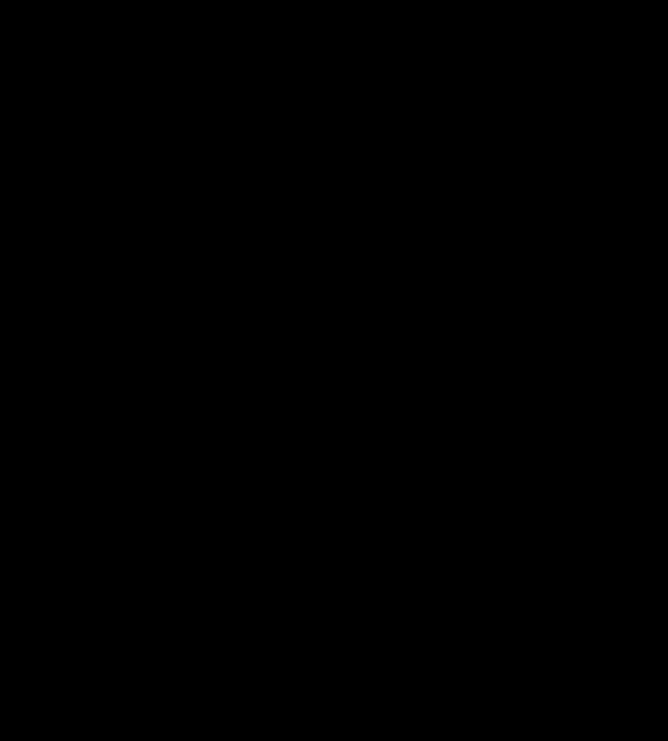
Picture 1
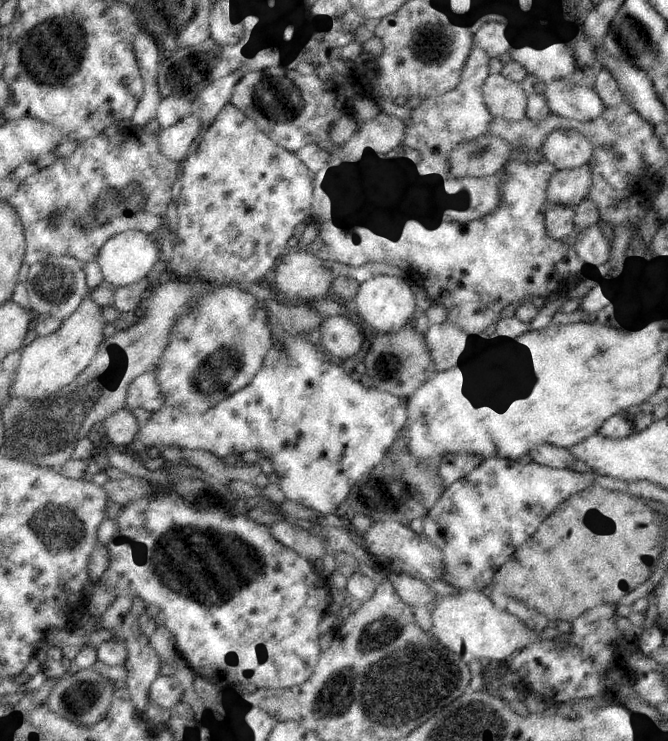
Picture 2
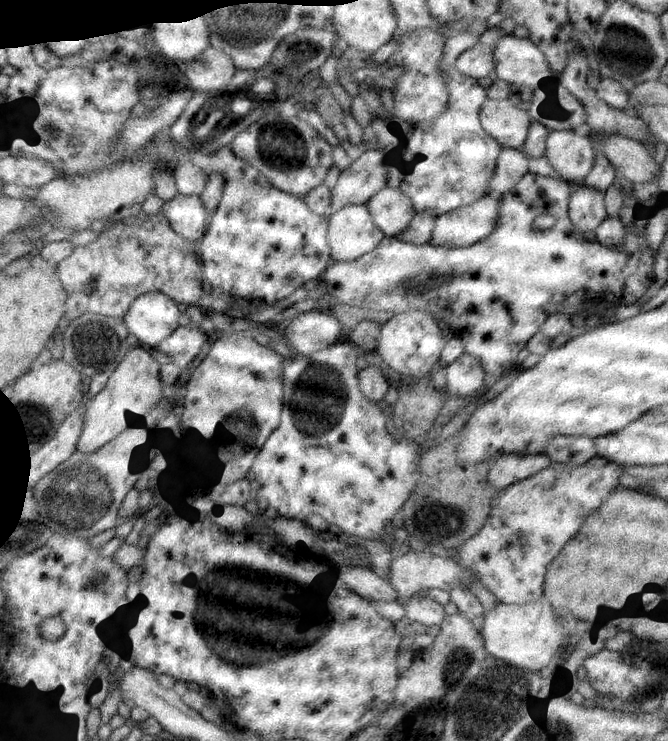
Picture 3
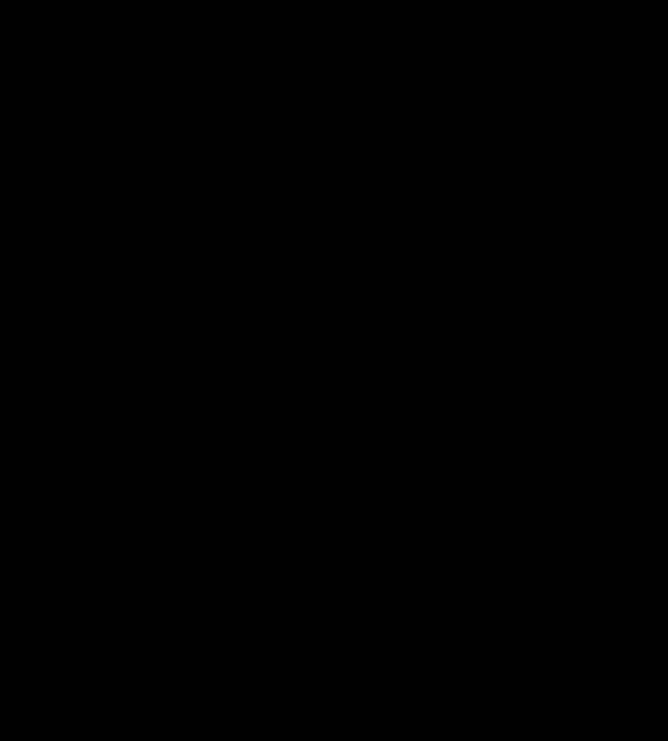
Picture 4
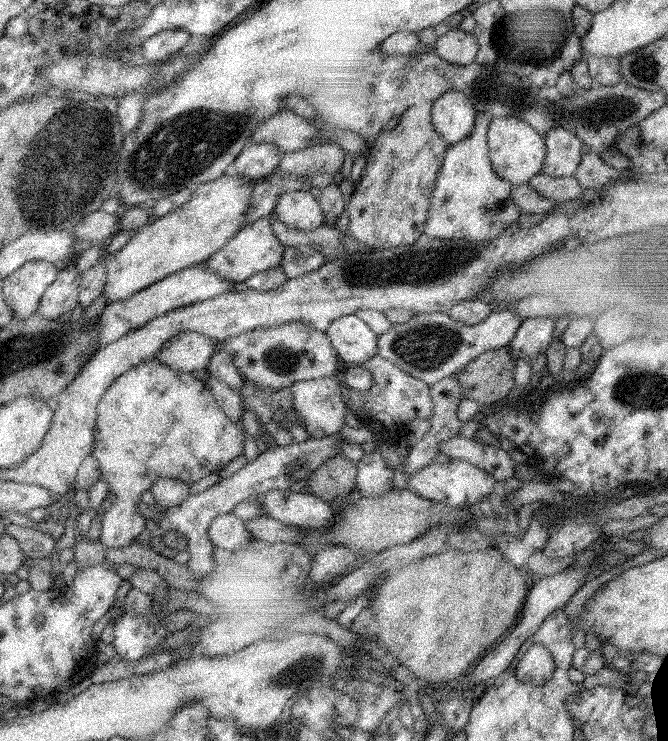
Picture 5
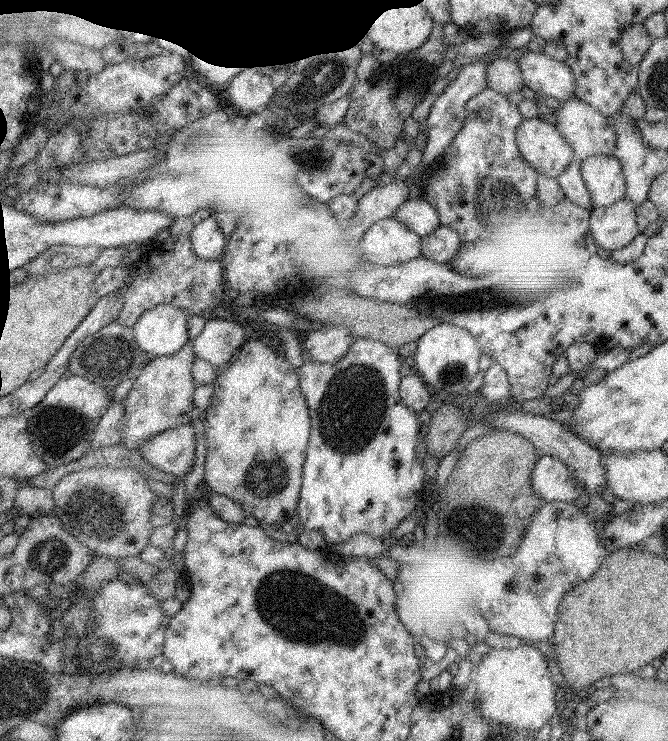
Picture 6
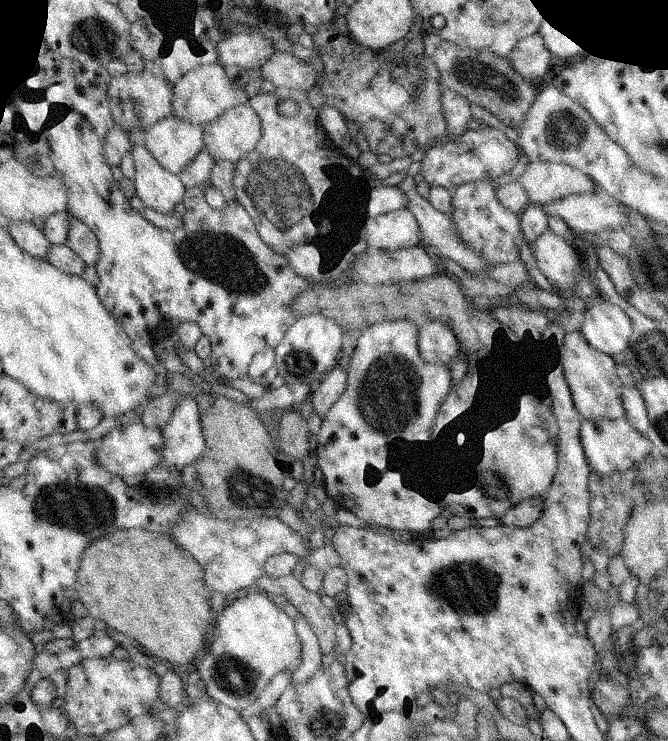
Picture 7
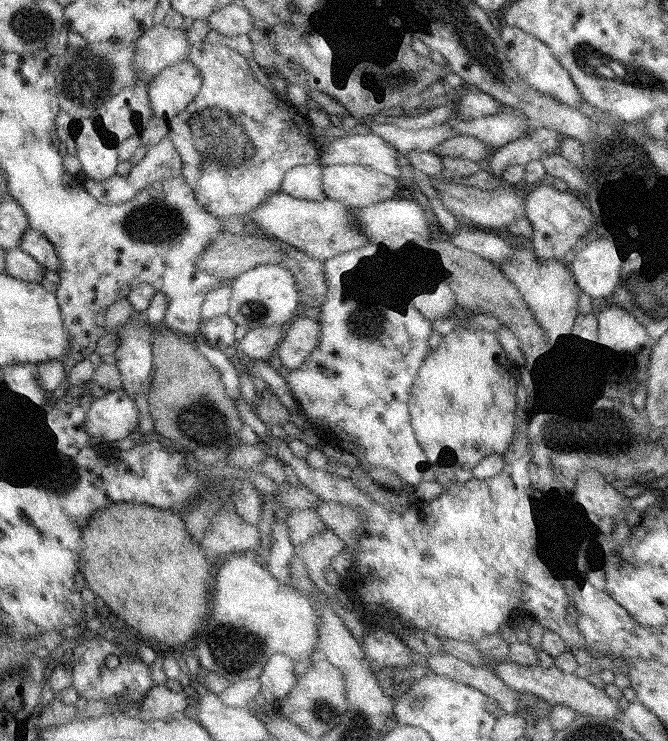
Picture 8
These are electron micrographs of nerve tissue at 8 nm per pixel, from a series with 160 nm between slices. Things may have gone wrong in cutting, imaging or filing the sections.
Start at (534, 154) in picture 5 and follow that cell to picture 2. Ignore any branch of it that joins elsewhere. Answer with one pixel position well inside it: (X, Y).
(564, 149)

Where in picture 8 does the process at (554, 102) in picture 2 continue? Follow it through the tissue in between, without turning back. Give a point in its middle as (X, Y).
(156, 49)

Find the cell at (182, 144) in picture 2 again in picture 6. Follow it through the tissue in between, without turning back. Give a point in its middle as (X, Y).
(206, 241)

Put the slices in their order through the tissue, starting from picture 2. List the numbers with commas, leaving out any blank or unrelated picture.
2, 3, 6, 7, 8, 5

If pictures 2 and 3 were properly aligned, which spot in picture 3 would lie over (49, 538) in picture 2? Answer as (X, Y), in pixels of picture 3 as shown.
(96, 600)

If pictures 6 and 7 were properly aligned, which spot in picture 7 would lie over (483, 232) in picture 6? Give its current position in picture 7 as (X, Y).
(293, 221)

